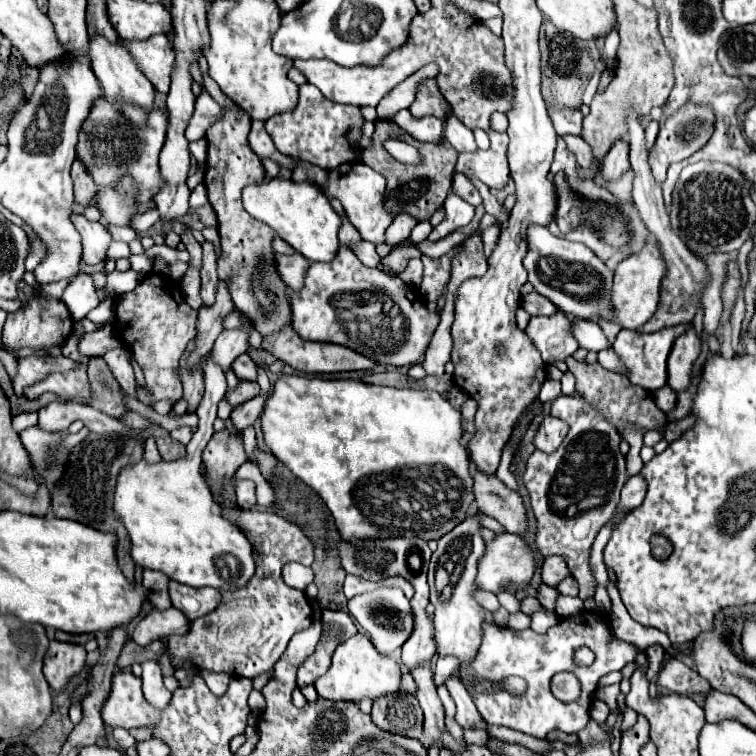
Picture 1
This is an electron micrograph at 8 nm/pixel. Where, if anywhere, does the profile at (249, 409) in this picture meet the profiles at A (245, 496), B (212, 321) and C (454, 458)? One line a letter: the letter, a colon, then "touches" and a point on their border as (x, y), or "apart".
A: apart
B: apart
C: touches (263, 407)

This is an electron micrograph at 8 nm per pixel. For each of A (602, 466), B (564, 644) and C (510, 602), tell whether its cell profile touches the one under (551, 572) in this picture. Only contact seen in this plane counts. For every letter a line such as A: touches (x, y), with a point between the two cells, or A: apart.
A: touches (564, 559)
B: apart
C: apart

